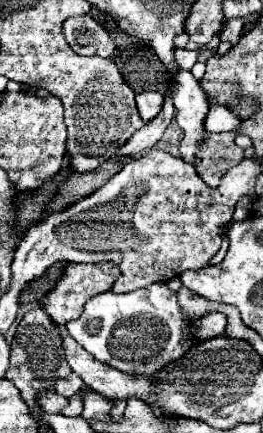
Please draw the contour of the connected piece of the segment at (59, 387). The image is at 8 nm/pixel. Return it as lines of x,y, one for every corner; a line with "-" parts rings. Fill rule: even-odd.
69,374
63,380
59,380
57,384
55,384
55,392
59,392
63,397
69,399
73,396
77,391
79,391
84,386
84,382
77,376
77,374

